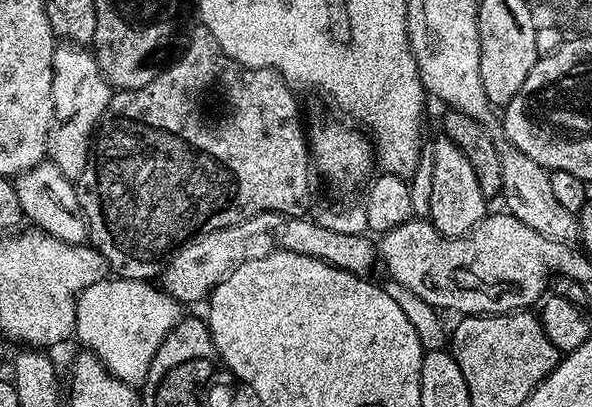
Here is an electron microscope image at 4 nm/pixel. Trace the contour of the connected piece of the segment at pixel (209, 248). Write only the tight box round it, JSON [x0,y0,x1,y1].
[159,212,379,306]

